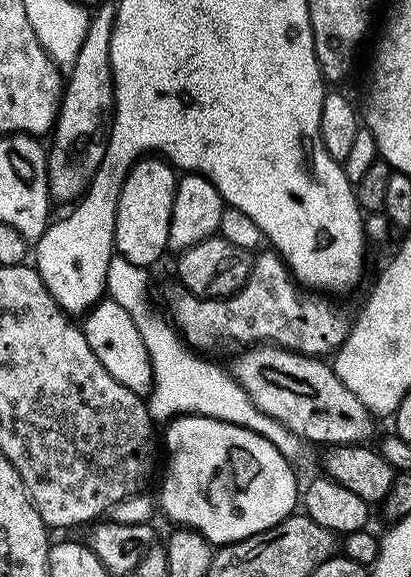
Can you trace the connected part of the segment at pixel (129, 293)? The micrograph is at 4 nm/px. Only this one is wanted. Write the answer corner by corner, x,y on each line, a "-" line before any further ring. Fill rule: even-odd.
122,256
111,257
106,276
106,293
109,300
124,307
131,316
144,347
148,349
152,363
153,390
146,398
151,421
164,425
178,416
200,416
220,419
221,421
256,431
269,440
287,459
295,459
302,453
304,442
292,431
288,431
278,420
260,411
251,401
233,374
226,373
218,365
202,359
182,340
173,324
161,313
152,311
149,270
143,266
129,263

